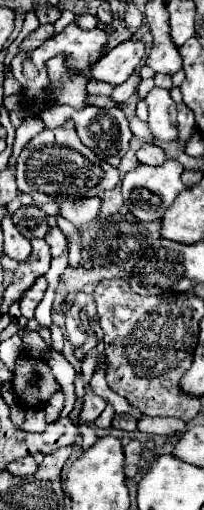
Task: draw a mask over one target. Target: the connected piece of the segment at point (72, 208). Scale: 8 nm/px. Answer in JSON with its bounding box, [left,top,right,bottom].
[59,197,101,227]

